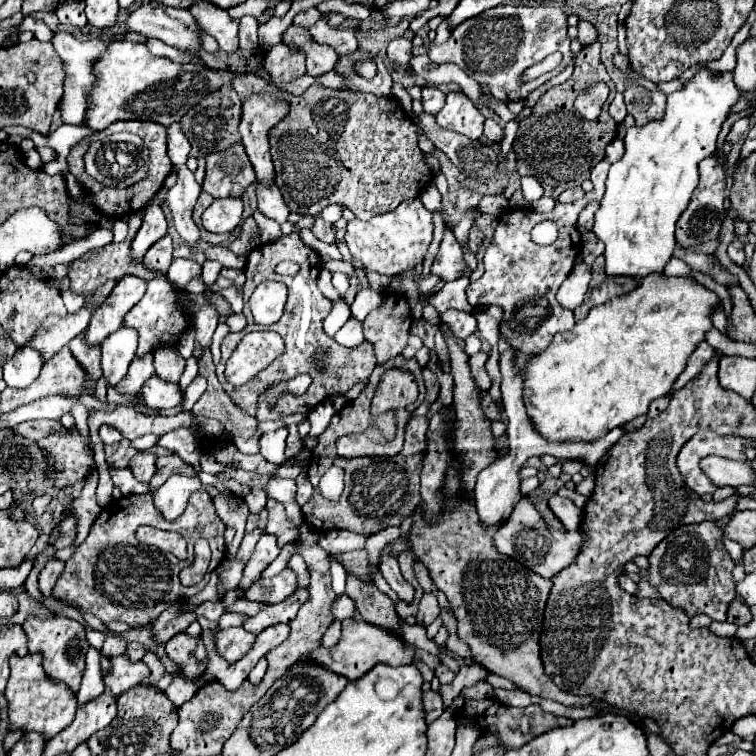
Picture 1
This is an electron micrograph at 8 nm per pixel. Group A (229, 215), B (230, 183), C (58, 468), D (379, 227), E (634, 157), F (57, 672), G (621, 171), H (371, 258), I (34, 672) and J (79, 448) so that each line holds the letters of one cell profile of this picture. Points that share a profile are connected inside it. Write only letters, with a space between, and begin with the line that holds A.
A
B
C J
D H
E G
F
I

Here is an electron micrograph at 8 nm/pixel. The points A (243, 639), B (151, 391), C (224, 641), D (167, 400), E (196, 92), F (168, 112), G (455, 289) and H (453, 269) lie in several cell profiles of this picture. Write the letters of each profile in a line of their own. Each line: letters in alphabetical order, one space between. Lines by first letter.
A C
B D
E F
G
H

